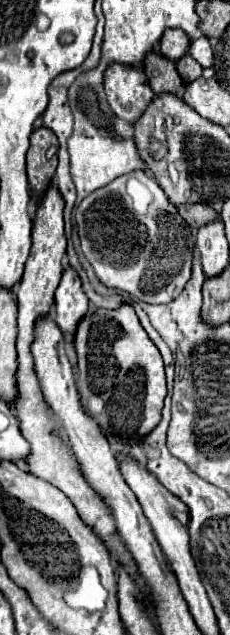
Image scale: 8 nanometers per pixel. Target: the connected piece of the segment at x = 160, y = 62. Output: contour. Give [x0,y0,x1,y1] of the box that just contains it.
[144,54,184,94]

